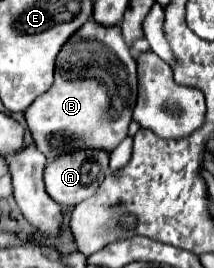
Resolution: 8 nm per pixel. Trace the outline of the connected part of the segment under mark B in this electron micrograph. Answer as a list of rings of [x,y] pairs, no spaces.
[[[86,21],[60,49],[56,57],[54,85],[40,95],[24,113],[34,145],[48,159],[82,151],[100,149],[112,153],[128,135],[136,105],[136,61],[126,47],[120,27],[100,27]]]

